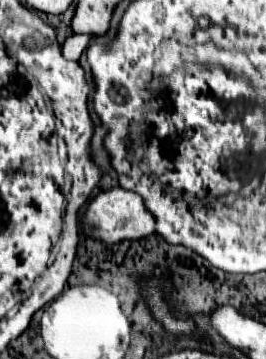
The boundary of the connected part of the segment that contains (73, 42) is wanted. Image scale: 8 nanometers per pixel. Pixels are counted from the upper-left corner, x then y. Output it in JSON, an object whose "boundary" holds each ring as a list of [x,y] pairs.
{"boundary":[[[72,35],[72,37],[68,37],[66,43],[62,45],[64,57],[72,59],[72,61],[78,61],[80,55],[88,49],[88,45],[90,45],[92,39],[94,39],[92,35]]]}

